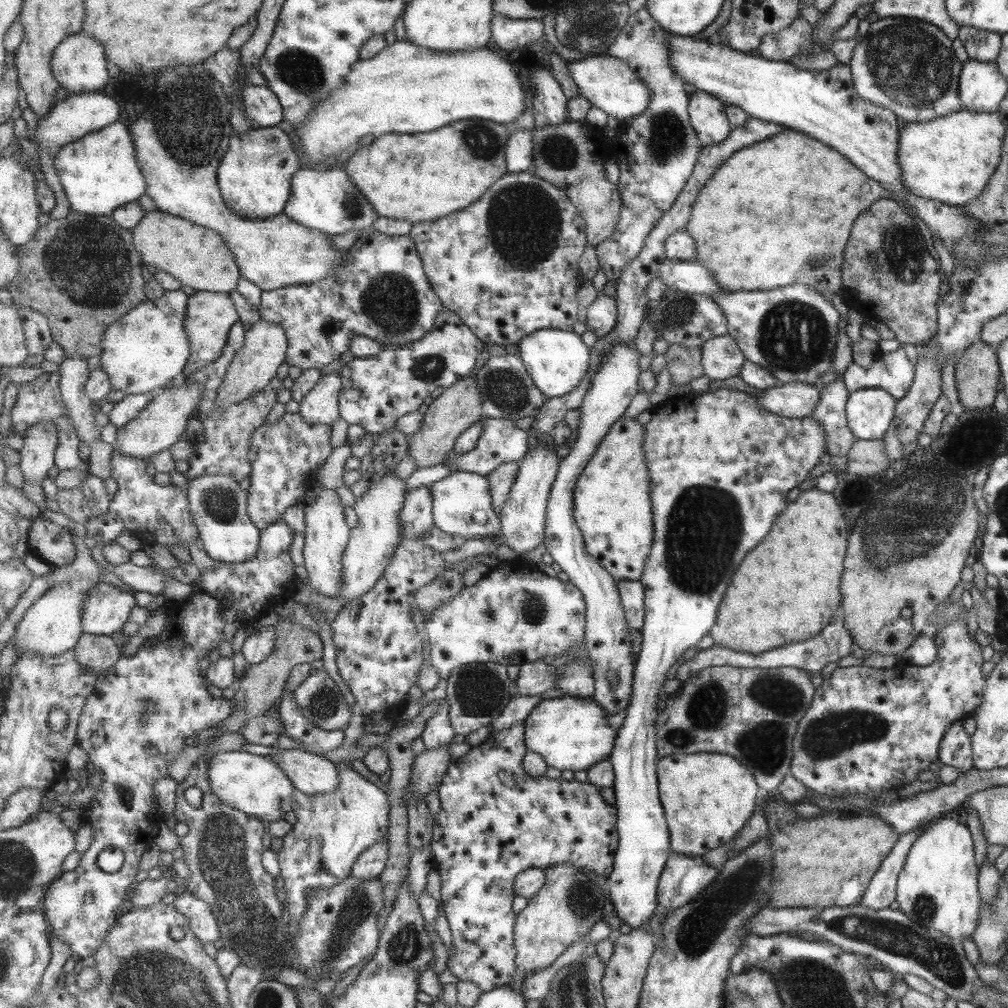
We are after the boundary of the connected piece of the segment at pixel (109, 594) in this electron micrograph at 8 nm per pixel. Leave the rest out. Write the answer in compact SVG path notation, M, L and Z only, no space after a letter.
M98 582L89 592L89 598L85 602L83 633L103 637L121 632L135 608L137 608L135 593Z

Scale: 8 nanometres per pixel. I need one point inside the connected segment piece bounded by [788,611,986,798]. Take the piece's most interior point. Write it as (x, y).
(862, 721)

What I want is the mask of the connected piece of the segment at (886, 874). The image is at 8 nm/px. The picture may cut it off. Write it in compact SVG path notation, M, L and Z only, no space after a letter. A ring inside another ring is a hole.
M917 828L899 836L898 841L892 846L891 852L881 862L877 876L872 878L860 902L865 908L880 909L888 907L896 900L896 878L905 863L905 859L913 842L917 840Z

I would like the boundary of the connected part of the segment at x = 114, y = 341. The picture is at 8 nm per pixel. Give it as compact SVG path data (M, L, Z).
M181 289L166 291L163 298L148 299L108 326L104 332L99 366L107 371L113 389L126 395L155 394L183 375L191 356L184 327L189 299L190 296Z

